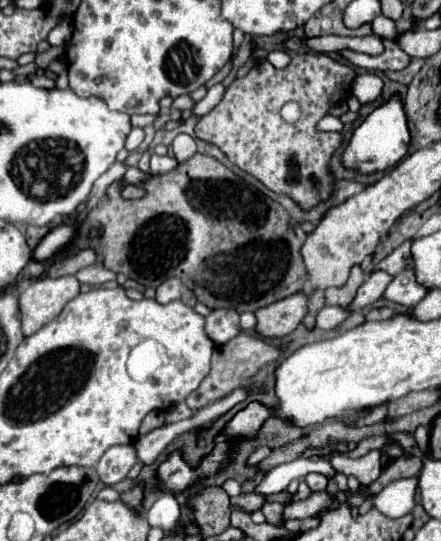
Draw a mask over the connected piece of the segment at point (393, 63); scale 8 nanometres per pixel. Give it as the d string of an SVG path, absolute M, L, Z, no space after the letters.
M382 39L385 50L378 56L368 56L368 54L358 54L350 48L344 48L340 50L338 54L346 60L350 60L354 66L360 66L360 68L366 68L366 70L402 70L408 66L410 62L410 56L392 40Z

